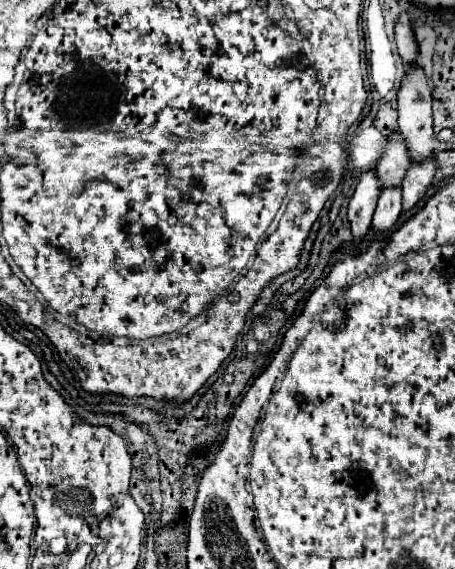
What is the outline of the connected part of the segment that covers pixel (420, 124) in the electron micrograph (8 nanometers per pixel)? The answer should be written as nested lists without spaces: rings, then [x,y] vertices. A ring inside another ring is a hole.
[[[420,65],[410,67],[410,71],[406,73],[402,87],[398,91],[398,131],[406,141],[406,147],[410,151],[410,159],[412,163],[420,163],[424,159],[428,159],[430,155],[434,155],[434,147],[438,145],[434,131],[432,131],[432,95],[426,83],[426,75],[424,69]]]

